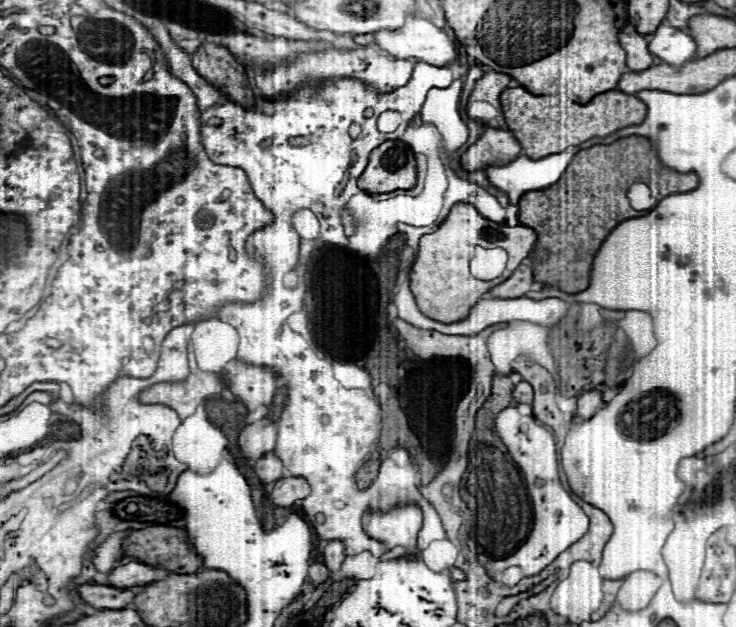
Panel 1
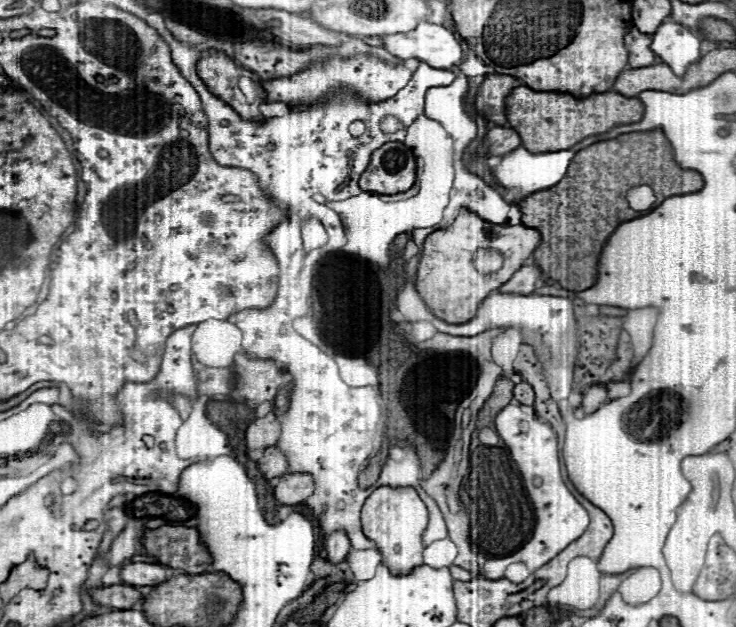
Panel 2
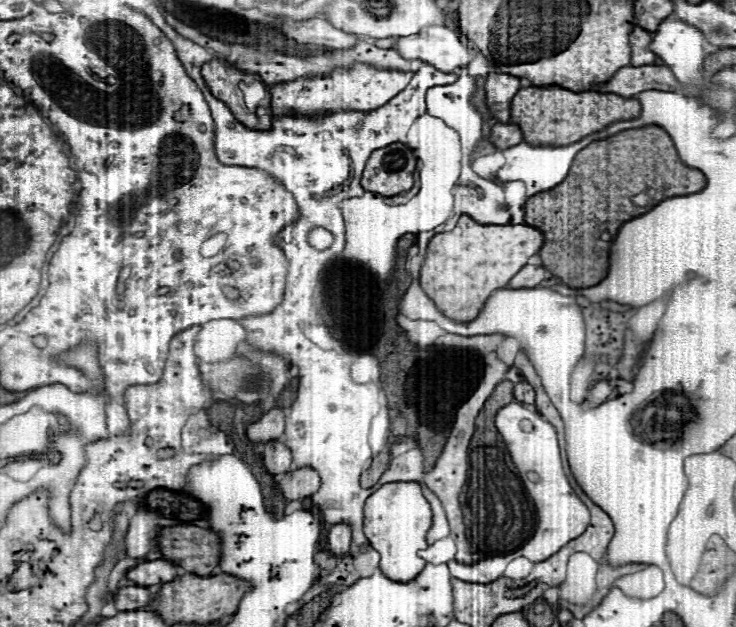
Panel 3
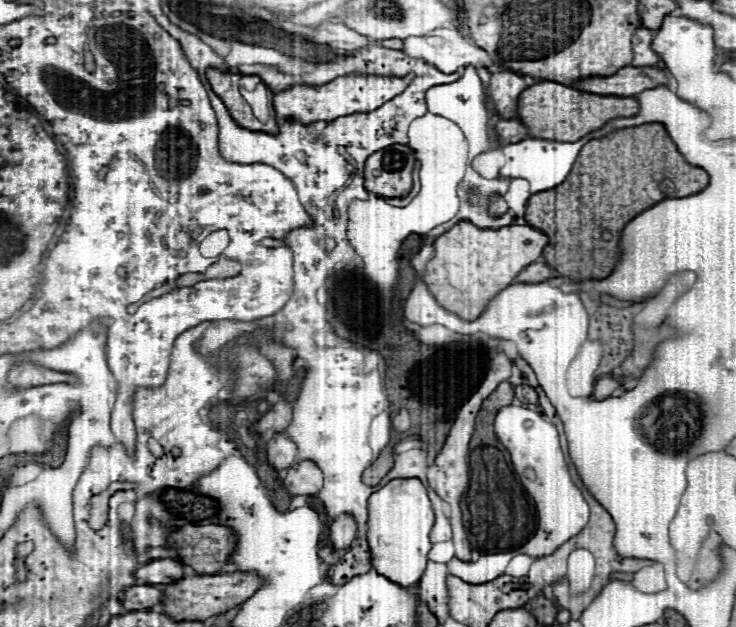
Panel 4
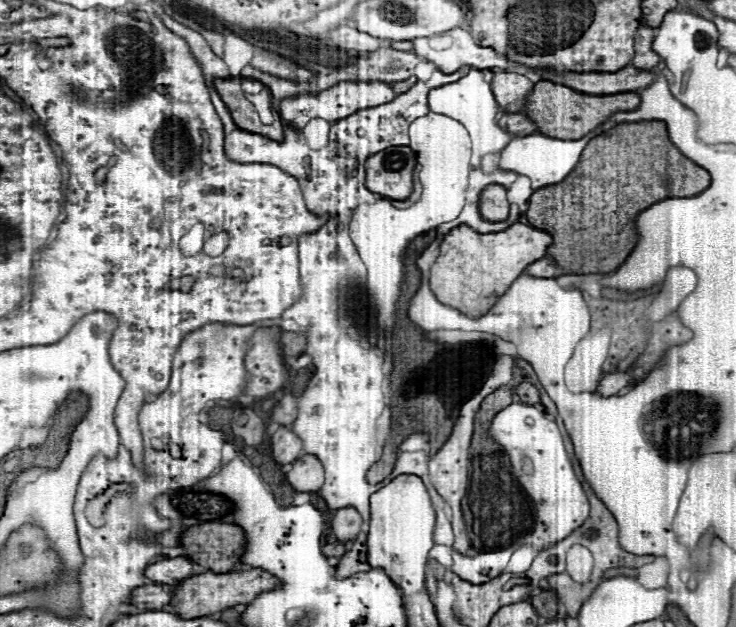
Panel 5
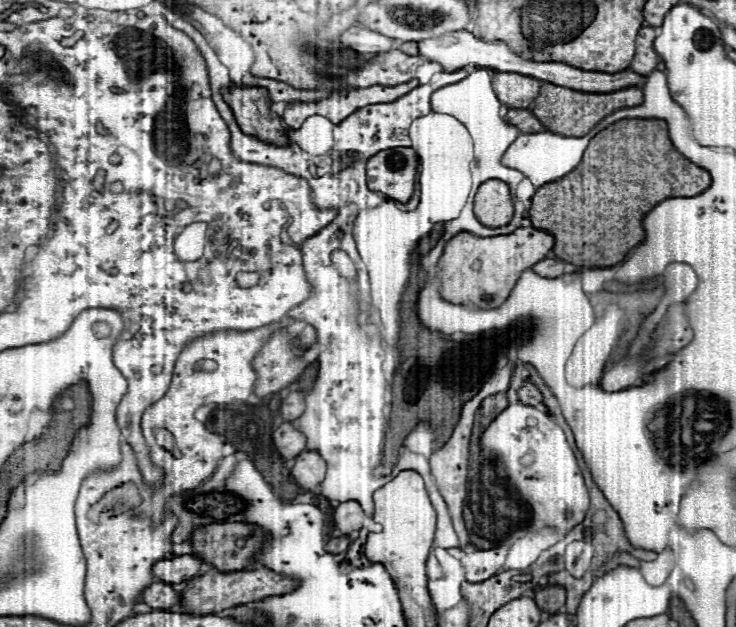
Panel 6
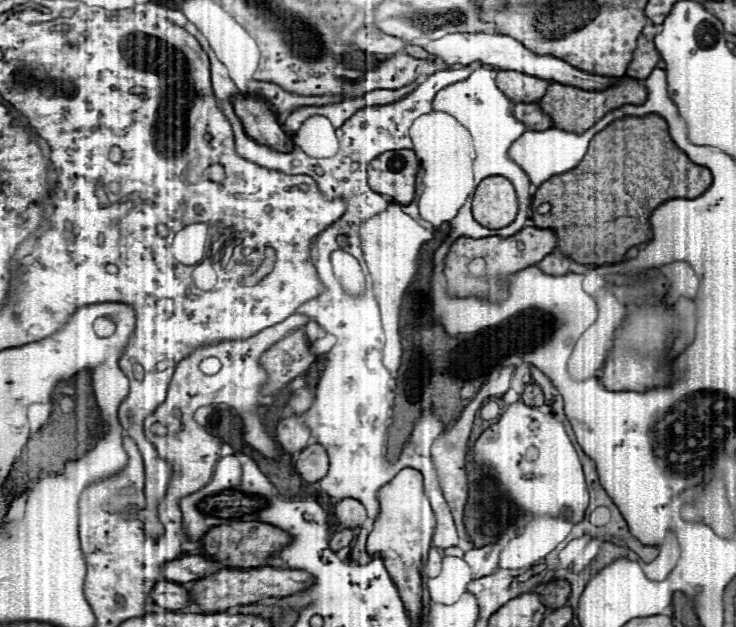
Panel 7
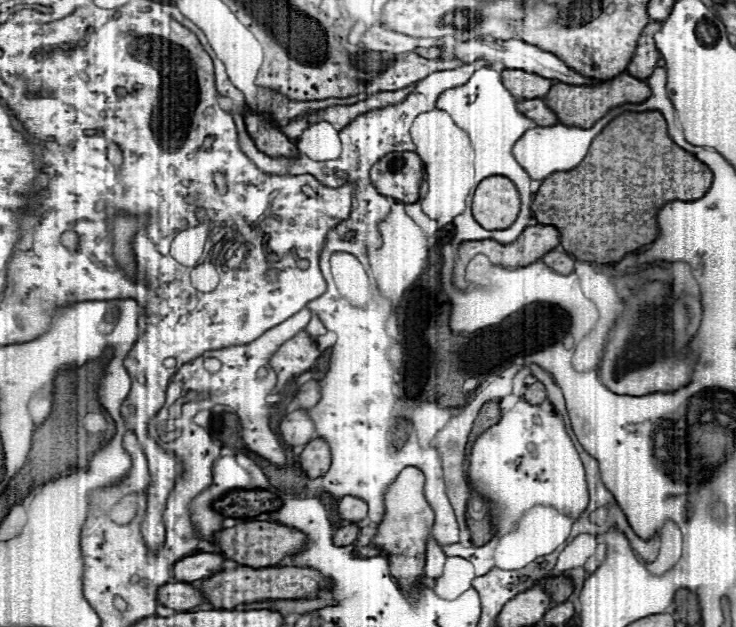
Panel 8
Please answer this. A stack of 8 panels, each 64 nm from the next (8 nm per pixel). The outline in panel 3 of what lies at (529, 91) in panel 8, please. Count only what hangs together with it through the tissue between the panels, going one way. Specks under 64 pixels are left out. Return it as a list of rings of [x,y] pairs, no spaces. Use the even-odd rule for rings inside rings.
[[[488,74],[486,78],[486,104],[498,122],[510,122],[510,100],[522,88],[518,76]]]

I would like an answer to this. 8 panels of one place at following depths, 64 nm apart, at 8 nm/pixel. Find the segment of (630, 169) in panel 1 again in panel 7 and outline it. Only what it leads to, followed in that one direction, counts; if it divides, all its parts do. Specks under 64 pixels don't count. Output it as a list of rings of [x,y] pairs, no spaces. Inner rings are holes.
[[[624,116],[608,124],[590,142],[584,160],[570,172],[552,176],[540,184],[532,200],[532,220],[538,228],[550,228],[558,236],[558,248],[564,256],[578,264],[616,264],[622,262],[626,252],[642,242],[652,240],[650,216],[652,212],[672,198],[698,198],[712,184],[712,174],[706,166],[694,164],[670,138],[666,122],[656,116]],[[550,204],[550,212],[540,214],[538,206]]]

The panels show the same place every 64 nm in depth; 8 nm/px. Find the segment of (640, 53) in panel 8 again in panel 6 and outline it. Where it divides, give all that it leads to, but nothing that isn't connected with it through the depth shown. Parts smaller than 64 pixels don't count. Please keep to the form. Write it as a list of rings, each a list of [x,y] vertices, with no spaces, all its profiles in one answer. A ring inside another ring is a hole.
[[[644,26],[636,38],[636,54],[630,64],[630,70],[638,72],[640,76],[648,76],[660,62],[660,56],[654,52],[654,46],[652,46],[654,36],[658,36],[658,28]]]

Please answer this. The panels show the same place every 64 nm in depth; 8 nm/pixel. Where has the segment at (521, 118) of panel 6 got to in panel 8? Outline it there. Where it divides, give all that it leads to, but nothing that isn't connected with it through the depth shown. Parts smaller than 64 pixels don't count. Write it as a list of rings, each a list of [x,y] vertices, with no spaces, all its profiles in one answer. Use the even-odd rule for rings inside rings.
[[[534,98],[534,100],[522,100],[518,104],[518,110],[524,116],[528,116],[530,120],[534,120],[538,126],[552,126],[552,124],[558,122],[558,116],[546,106],[544,100],[538,100],[538,98]]]

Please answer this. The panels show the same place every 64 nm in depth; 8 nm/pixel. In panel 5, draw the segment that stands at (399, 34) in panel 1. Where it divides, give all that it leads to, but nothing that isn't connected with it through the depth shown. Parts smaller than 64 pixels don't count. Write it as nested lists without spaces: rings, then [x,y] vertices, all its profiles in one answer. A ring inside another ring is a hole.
[[[454,28],[430,38],[416,38],[412,40],[414,44],[414,54],[420,56],[422,60],[434,62],[442,72],[450,74],[456,72],[462,66],[470,66],[470,68],[482,68],[482,70],[512,70],[512,68],[526,68],[522,64],[514,64],[512,60],[506,60],[506,56],[498,56],[498,52],[494,52],[494,48],[486,48],[480,46],[472,40],[472,34],[464,28]]]

